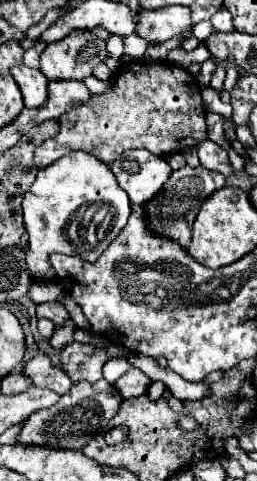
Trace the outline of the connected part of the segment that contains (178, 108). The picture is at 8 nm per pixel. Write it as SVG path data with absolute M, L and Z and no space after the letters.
M169 62L121 64L113 88L107 94L95 94L87 104L65 112L59 122L59 134L45 140L35 152L37 168L47 168L73 150L91 152L101 162L111 164L131 148L147 148L157 156L167 156L187 146L197 146L207 138L205 106L199 86L185 68Z

